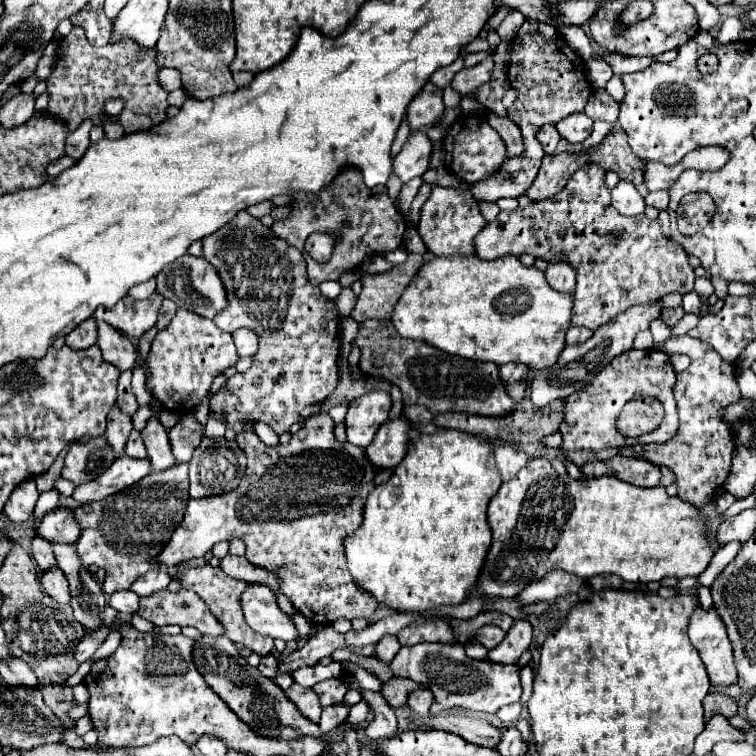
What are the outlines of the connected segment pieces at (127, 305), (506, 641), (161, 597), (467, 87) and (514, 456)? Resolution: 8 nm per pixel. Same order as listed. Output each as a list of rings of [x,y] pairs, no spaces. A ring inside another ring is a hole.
[[[157,290],[145,300],[135,300],[131,296],[125,296],[111,308],[99,306],[95,310],[95,318],[111,324],[129,338],[141,338],[157,324],[161,302],[163,296]]]
[[[517,618],[509,628],[507,636],[503,638],[503,642],[489,650],[487,658],[501,664],[515,664],[521,658],[521,654],[529,648],[531,634],[533,634],[531,622],[525,618]]]
[[[177,590],[177,592],[155,592],[141,600],[139,616],[153,622],[155,626],[179,624],[179,626],[195,626],[201,634],[207,636],[221,636],[223,626],[215,620],[209,612],[207,604],[191,590]]]
[[[489,54],[483,62],[471,66],[471,68],[463,68],[461,72],[455,74],[451,86],[461,94],[461,96],[467,96],[471,94],[475,88],[479,88],[481,84],[489,82],[491,78],[491,70],[493,70],[493,56]]]
[[[505,446],[495,448],[495,464],[497,464],[497,470],[499,470],[503,482],[511,480],[519,472],[519,468],[523,468],[523,464],[527,464],[527,460],[529,460],[529,456],[523,450],[515,452]]]

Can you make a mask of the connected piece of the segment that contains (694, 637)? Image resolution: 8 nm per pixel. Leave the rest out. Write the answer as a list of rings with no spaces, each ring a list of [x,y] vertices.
[[[701,608],[689,620],[691,644],[701,654],[713,686],[737,684],[737,670],[733,664],[733,650],[725,632],[725,624],[719,620],[715,610],[703,612]]]

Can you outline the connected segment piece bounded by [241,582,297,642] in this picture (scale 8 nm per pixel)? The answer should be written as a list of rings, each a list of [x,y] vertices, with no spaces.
[[[259,582],[247,584],[241,594],[241,608],[245,614],[245,622],[261,636],[279,638],[279,640],[295,640],[297,632],[293,622],[285,612],[279,610],[275,602],[275,594]]]

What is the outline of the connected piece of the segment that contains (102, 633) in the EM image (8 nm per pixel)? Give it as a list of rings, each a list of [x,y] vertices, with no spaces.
[[[99,630],[99,632],[95,632],[95,638],[93,636],[85,636],[81,642],[79,642],[79,646],[75,648],[75,660],[81,664],[81,662],[85,662],[85,660],[89,660],[93,654],[95,654],[95,650],[103,644],[103,640],[107,638],[107,630]]]

